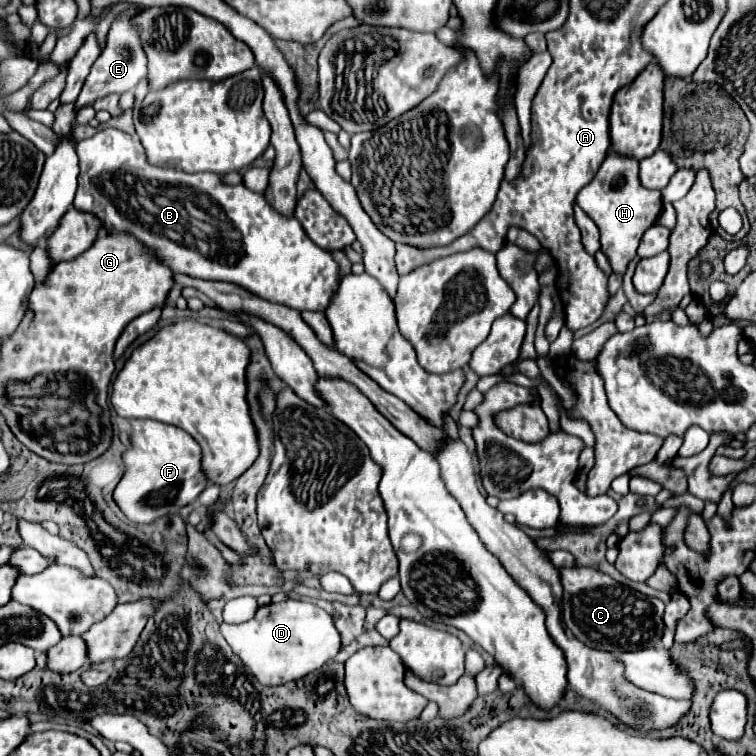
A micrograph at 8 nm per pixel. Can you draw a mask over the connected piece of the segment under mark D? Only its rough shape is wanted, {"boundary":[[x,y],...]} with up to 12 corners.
{"boundary":[[306,601],[220,625],[262,685],[284,685],[340,651],[332,617]]}

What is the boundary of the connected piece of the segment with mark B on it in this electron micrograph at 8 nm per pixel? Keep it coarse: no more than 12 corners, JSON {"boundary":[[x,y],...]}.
{"boundary":[[76,145],[74,207],[174,273],[326,311],[338,263],[263,193]]}

